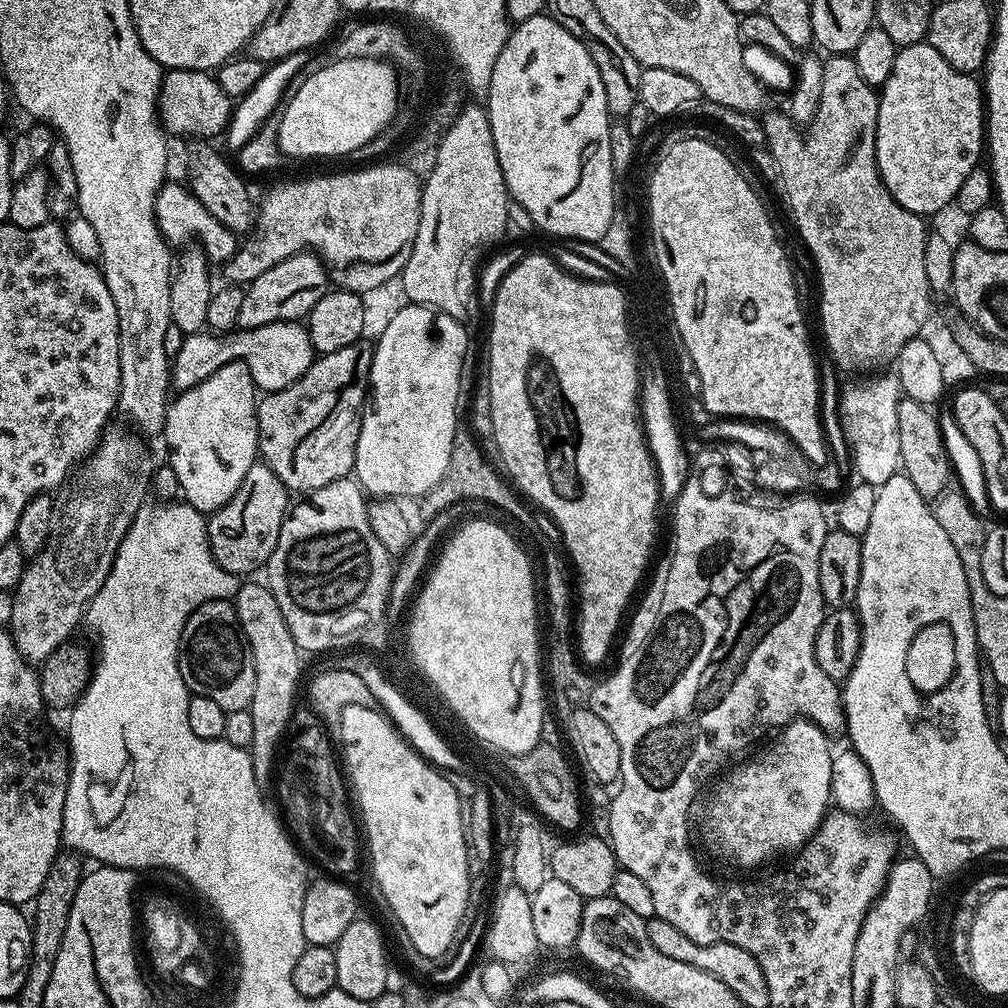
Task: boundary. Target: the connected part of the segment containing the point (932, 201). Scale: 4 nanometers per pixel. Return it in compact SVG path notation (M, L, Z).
M927 42L910 44L901 47L894 58L894 70L890 78L882 85L882 91L878 96L878 107L875 109L875 116L878 118L878 134L876 135L876 161L880 170L880 176L884 180L886 190L890 190L892 197L896 199L903 208L916 213L921 218L928 218L931 212L940 212L947 204L951 205L958 194L958 186L966 179L966 174L974 170L980 163L980 151L983 153L986 148L986 100L982 95L982 88L976 85L975 75L959 72L934 50L934 46Z

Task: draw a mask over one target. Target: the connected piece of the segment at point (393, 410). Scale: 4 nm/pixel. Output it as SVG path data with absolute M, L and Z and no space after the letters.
M409 303L407 308L398 310L390 326L386 326L386 330L375 341L372 372L368 376L370 407L360 420L354 469L355 479L365 493L382 498L420 498L431 493L437 487L435 484L440 484L444 479L458 425L456 403L460 400L460 367L464 364L468 336L464 333L463 323L447 319L446 328L441 332L436 328L436 319L438 316L433 309Z

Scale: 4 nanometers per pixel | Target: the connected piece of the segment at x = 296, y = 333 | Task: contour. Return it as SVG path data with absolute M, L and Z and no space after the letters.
M279 320L266 326L236 330L231 334L213 334L201 330L185 335L182 350L178 350L170 368L170 384L176 390L192 388L224 364L242 362L250 370L252 380L261 393L280 392L301 380L317 356L307 327L295 320Z

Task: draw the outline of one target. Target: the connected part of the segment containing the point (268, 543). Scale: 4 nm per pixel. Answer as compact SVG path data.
M257 462L246 470L242 487L232 496L230 502L211 517L208 525L208 544L212 555L228 572L245 574L252 572L256 564L263 565L272 556L282 530L282 522L290 507L289 489L285 488L271 465Z

